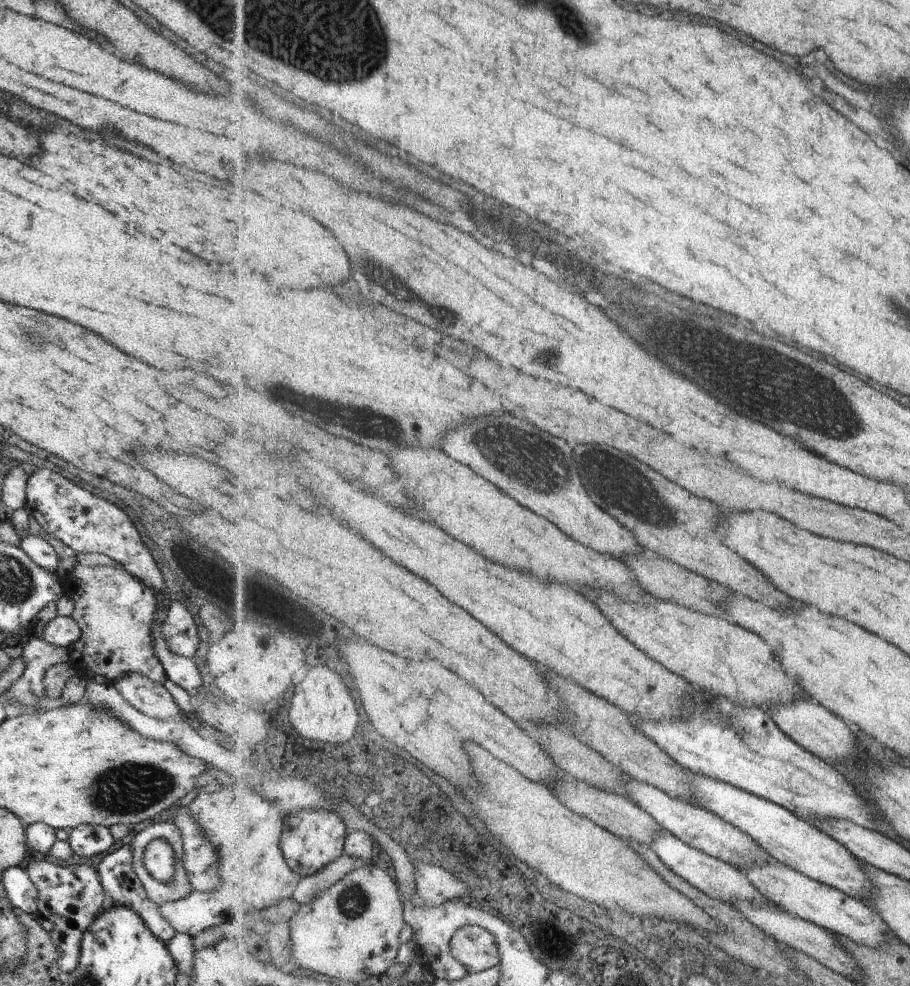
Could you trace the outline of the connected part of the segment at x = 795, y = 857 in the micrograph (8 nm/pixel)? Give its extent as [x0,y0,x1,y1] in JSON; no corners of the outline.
[695,774,873,901]

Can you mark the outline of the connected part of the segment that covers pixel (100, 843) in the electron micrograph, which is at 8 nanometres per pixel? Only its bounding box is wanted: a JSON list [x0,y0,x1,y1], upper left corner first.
[66,825,113,858]

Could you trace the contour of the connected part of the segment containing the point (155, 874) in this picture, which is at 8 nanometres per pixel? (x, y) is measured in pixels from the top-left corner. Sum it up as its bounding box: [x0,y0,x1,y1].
[143,838,175,884]

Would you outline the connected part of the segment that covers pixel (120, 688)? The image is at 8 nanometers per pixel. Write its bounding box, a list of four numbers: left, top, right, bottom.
[112,674,183,721]

